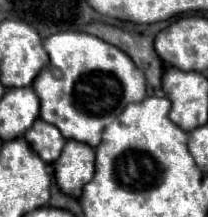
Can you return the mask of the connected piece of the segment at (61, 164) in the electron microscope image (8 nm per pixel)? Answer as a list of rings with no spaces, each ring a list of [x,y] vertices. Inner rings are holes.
[[[67,140],[65,148],[55,162],[55,180],[63,194],[81,196],[85,182],[93,178],[95,172],[95,150],[89,144]]]

